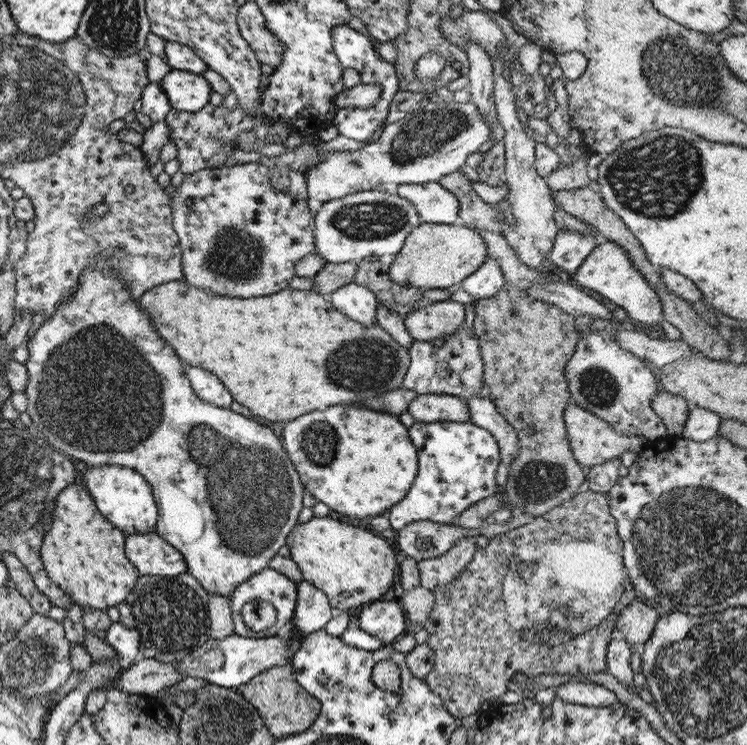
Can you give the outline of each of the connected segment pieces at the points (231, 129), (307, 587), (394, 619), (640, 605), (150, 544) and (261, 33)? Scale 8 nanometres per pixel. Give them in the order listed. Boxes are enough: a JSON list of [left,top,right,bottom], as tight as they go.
[[163,103,255,176],[293,580,334,635],[358,600,408,644],[615,601,659,647],[124,530,186,577],[236,1,283,69]]

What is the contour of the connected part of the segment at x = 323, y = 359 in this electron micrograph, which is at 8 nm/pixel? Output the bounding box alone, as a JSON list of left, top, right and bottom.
[138,280,409,424]

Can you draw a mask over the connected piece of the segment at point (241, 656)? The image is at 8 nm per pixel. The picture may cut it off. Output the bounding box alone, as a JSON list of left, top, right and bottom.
[172,634,301,690]

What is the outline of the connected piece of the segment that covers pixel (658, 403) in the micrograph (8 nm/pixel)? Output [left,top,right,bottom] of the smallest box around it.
[651,391,688,436]

